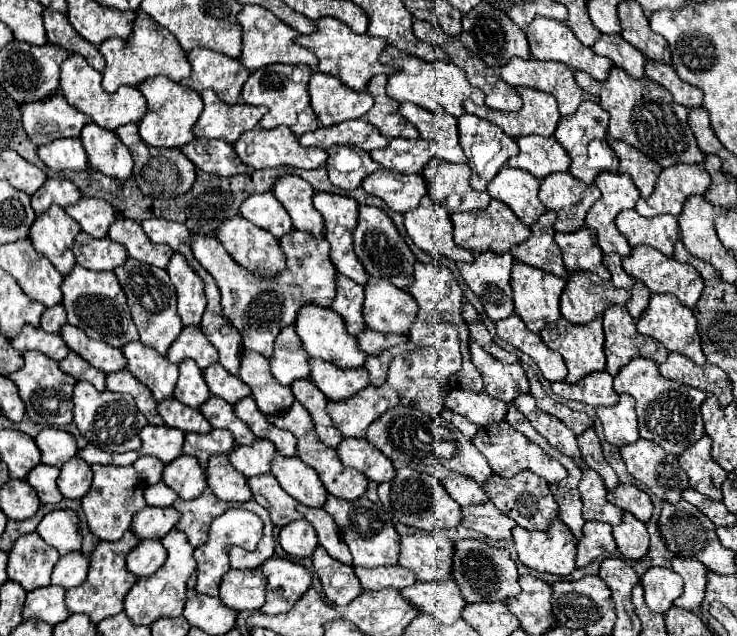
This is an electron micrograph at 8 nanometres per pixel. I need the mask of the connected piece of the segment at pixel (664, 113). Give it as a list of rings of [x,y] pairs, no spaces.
[[[611,67],[605,81],[595,81],[583,71],[573,71],[575,81],[591,95],[599,97],[599,105],[611,115],[607,133],[613,139],[627,141],[661,167],[677,163],[703,163],[703,153],[687,123],[687,107],[673,101],[673,95],[651,79],[635,79],[619,67]]]

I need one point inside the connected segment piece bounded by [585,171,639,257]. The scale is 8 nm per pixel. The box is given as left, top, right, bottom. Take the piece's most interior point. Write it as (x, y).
(618, 192)

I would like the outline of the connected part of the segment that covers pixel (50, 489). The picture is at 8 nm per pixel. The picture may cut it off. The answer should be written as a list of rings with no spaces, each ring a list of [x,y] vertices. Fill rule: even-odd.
[[[39,463],[29,471],[27,483],[37,491],[41,503],[59,503],[63,495],[57,489],[57,477],[59,477],[57,467],[47,467],[45,463]]]

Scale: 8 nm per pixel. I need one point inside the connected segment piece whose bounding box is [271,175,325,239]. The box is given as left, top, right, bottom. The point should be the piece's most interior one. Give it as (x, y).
(295, 194)

